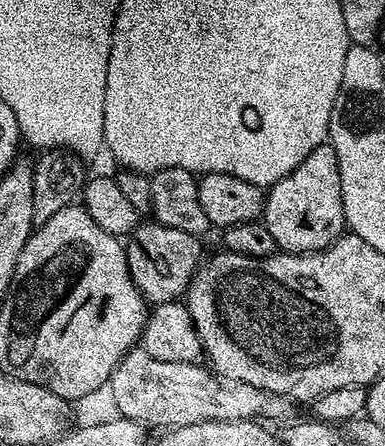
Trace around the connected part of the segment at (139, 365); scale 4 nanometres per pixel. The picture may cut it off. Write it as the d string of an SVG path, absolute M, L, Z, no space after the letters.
M139 345L118 362L110 375L108 392L123 418L150 427L156 425L158 429L183 427L210 420L260 418L266 421L286 421L291 418L291 400L283 395L256 389L254 385L236 381L235 378L218 376L213 370L203 367L188 362L159 361Z

